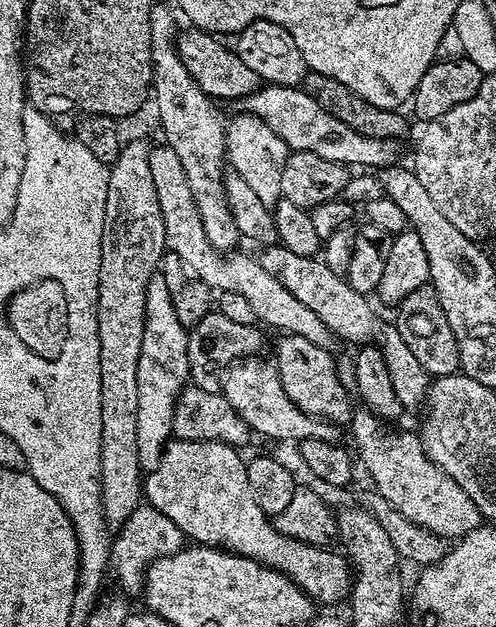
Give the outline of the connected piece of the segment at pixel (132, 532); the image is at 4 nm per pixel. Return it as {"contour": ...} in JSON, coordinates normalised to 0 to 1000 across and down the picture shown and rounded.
{"contour":[[[286,802],[254,828],[254,834],[232,845],[230,861],[226,864],[226,884],[218,887],[224,919],[234,919],[234,927],[244,933],[248,944],[258,949],[266,946],[280,947],[290,936],[290,915],[319,892],[335,885],[351,885],[361,876],[373,874],[375,858],[371,848],[359,841],[359,834],[339,828],[327,815],[319,815],[308,805]]]}

